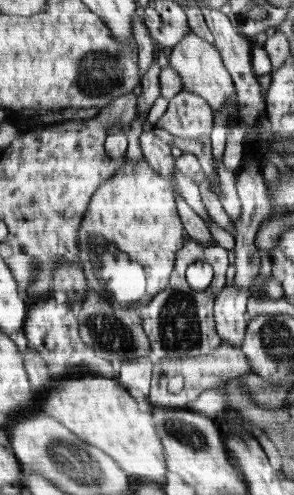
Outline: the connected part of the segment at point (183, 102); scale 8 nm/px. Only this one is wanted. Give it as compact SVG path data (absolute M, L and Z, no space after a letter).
M187 90L179 91L169 102L166 113L153 125L179 138L209 138L215 125L215 112L205 98Z

